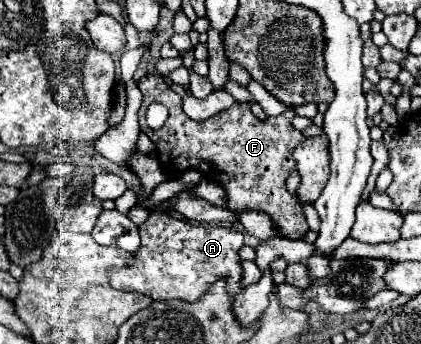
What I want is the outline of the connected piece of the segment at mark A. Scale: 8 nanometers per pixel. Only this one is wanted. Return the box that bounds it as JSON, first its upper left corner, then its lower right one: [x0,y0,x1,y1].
[110,209,244,301]

